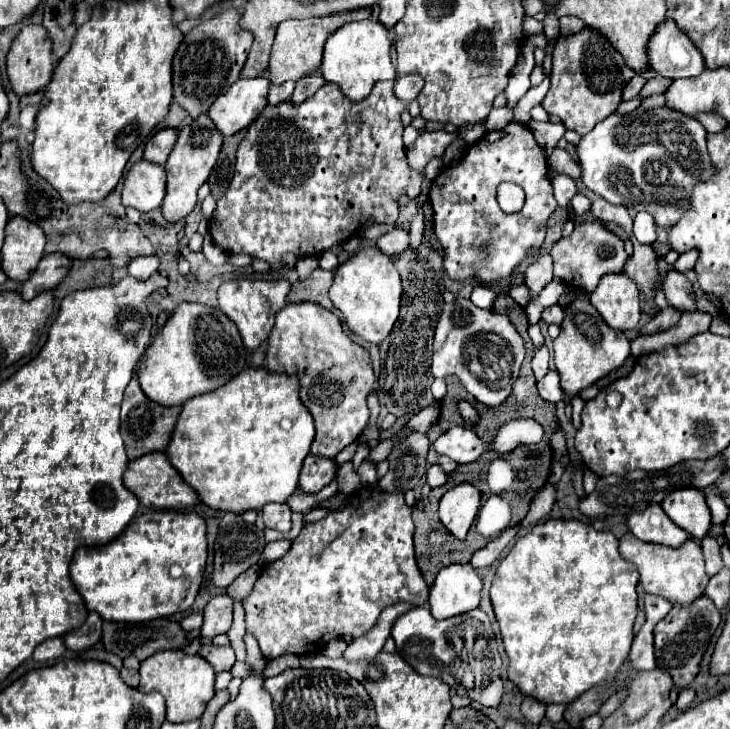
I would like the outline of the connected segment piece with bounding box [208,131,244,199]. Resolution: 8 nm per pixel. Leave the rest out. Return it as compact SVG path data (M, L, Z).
M244 131L224 139L220 157L218 157L218 161L216 161L216 165L210 173L210 179L208 179L210 193L214 195L214 199L220 199L224 195L224 191L228 189L228 185L230 185L230 179L234 175L232 169L234 169L234 163L236 163L236 147L242 141L242 137L244 137Z

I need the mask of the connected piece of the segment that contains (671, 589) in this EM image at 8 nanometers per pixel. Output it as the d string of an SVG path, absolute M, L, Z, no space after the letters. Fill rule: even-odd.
M626 533L620 539L620 555L638 567L644 591L668 599L672 607L674 605L686 607L688 603L694 603L704 593L704 587L708 585L710 579L704 571L704 557L700 543L696 539L688 539L682 547L672 549L672 547L660 547L656 543L644 543L636 539L632 533Z

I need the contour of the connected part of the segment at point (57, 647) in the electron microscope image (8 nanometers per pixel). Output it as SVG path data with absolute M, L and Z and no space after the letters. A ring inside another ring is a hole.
M52 637L52 639L46 639L44 643L40 643L40 647L36 647L32 659L34 661L50 661L50 659L58 659L64 651L66 651L64 639Z

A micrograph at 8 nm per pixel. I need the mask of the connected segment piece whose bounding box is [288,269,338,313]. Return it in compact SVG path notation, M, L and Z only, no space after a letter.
M316 269L306 281L296 281L288 293L288 303L300 303L300 301L312 301L322 307L326 307L332 313L338 313L332 307L332 301L328 299L328 289L332 287L334 273Z

